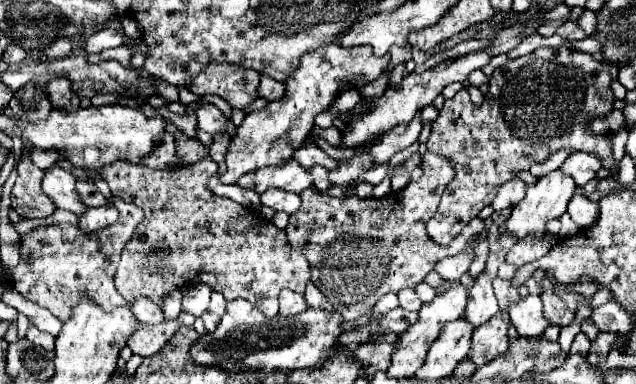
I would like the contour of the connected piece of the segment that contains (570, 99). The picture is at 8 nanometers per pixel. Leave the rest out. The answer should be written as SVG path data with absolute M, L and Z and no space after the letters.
M540 47L530 55L518 57L514 61L508 61L506 65L498 67L492 73L490 79L490 91L484 99L482 105L474 105L474 109L470 109L468 115L462 115L462 123L466 125L466 133L462 133L462 139L448 145L448 141L444 143L442 137L442 145L440 145L440 133L436 133L438 123L434 123L432 129L432 137L428 139L430 151L448 157L452 169L454 169L454 179L448 183L440 207L434 213L434 217L428 221L426 231L428 235L438 243L438 245L448 245L474 217L478 217L478 213L486 207L492 205L498 189L506 183L516 179L518 171L530 171L534 159L532 153L532 135L522 135L522 131L560 131L560 145L562 147L570 147L576 151L586 151L592 155L598 155L602 161L602 167L614 177L618 175L618 163L612 155L612 141L610 135L592 135L588 133L588 123L598 119L598 117L606 117L612 109L614 109L614 93L612 93L612 81L616 81L618 77L618 67L612 63L600 63L596 61L592 55L588 53L580 53L580 51L572 51L566 47Z

